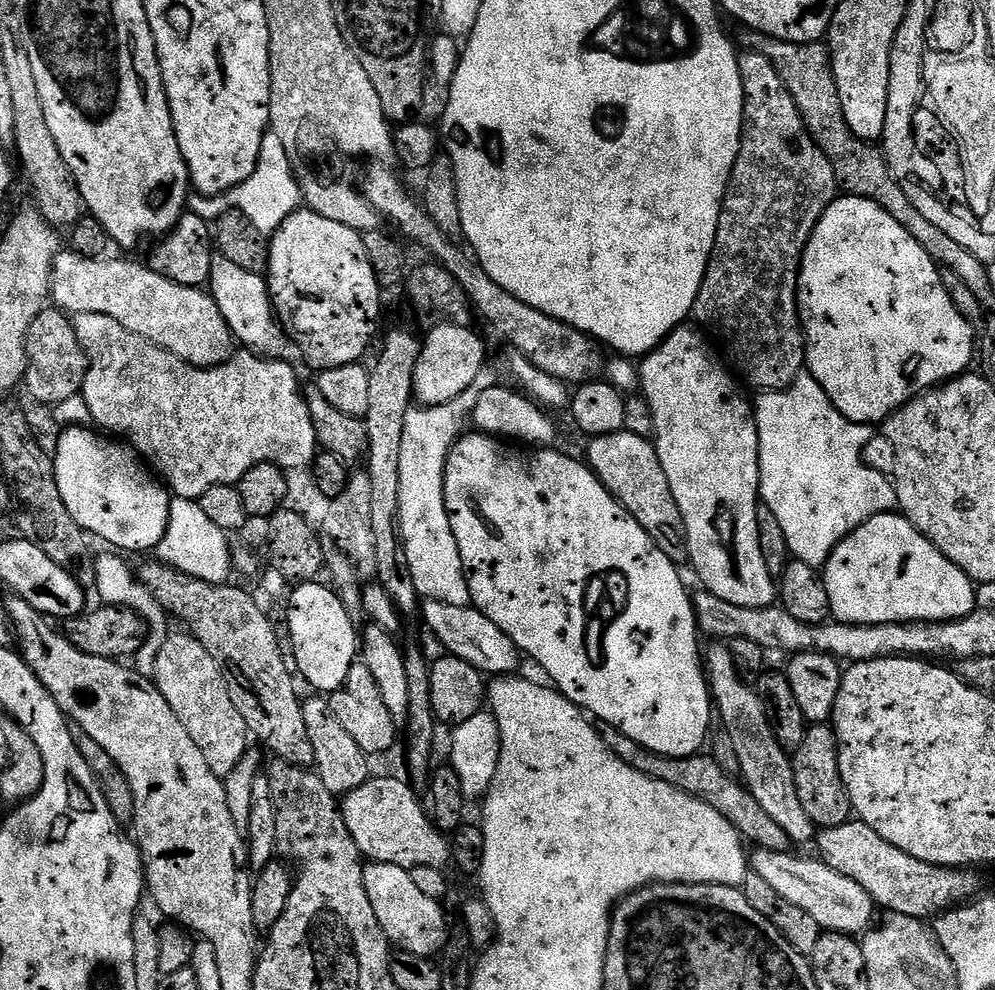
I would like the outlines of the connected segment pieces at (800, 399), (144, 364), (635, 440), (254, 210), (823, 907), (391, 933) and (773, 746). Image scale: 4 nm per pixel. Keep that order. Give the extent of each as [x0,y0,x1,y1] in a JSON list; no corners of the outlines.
[[754,374,897,569],[72,313,318,501],[586,431,689,566],[198,130,302,234],[750,851,878,938],[364,862,450,958],[706,642,818,845]]

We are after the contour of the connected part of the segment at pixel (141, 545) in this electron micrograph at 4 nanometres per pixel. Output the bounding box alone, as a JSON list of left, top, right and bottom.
[54,426,169,553]

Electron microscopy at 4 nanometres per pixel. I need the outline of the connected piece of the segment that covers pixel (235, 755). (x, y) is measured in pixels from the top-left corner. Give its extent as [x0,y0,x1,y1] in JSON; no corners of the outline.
[156,634,249,778]

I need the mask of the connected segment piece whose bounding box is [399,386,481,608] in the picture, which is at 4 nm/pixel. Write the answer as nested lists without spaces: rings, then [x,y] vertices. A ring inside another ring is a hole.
[[[473,386],[445,404],[411,407],[406,414],[405,429],[402,433],[399,535],[402,537],[402,551],[408,563],[408,573],[414,578],[414,586],[424,600],[437,600],[463,608],[472,604],[472,595],[468,589],[468,578],[464,575],[462,558],[458,554],[458,542],[454,542],[454,530],[450,530],[450,518],[446,514],[444,471],[448,455],[452,453],[452,447],[465,431],[464,423],[469,423],[480,393],[481,389]]]

